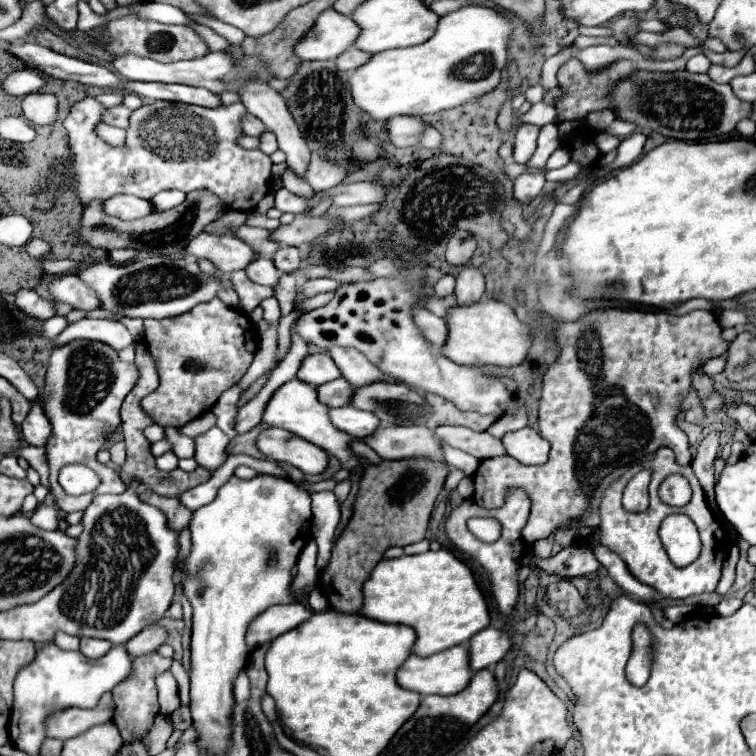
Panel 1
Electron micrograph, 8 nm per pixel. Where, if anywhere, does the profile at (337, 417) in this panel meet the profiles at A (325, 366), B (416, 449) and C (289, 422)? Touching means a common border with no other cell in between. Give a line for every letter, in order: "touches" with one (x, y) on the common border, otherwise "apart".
A: apart
B: touches (370, 434)
C: touches (336, 427)

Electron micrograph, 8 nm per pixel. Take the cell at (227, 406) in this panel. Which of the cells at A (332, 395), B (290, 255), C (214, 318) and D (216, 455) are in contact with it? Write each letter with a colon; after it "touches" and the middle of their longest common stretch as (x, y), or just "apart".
A: apart
B: apart
C: touches (222, 393)
D: touches (223, 432)

